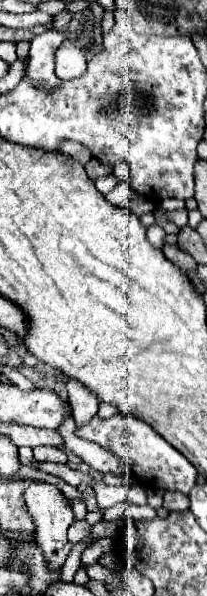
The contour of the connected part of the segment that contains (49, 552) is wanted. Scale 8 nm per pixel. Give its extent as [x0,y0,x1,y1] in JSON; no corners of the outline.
[26,483,74,571]

